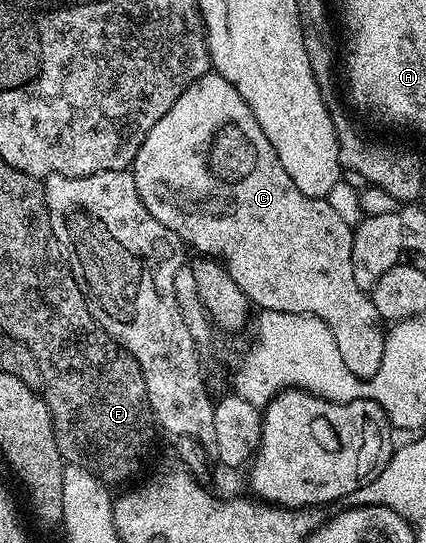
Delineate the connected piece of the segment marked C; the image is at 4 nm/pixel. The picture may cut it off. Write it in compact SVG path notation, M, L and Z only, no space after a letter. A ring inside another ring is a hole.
M207 73L176 97L176 105L144 137L132 174L144 209L179 235L187 248L195 247L199 256L217 259L255 308L320 317L334 335L340 357L352 374L370 380L381 369L387 328L369 294L352 277L351 224L345 223L326 199L304 197L296 189L292 177L284 173L276 149L268 145L264 129L252 117L252 109L222 75Z

